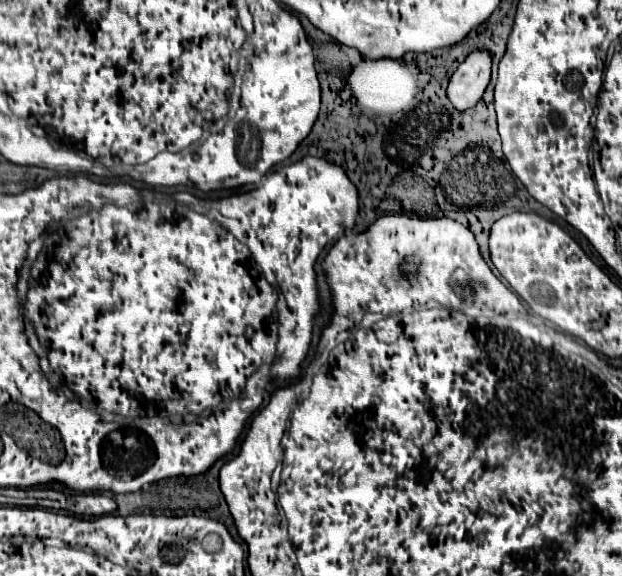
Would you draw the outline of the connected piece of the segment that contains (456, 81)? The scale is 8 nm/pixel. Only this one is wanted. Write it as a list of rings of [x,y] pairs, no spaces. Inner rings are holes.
[[[473,51],[451,75],[447,99],[457,111],[467,111],[483,97],[489,79],[491,55],[487,51]]]

